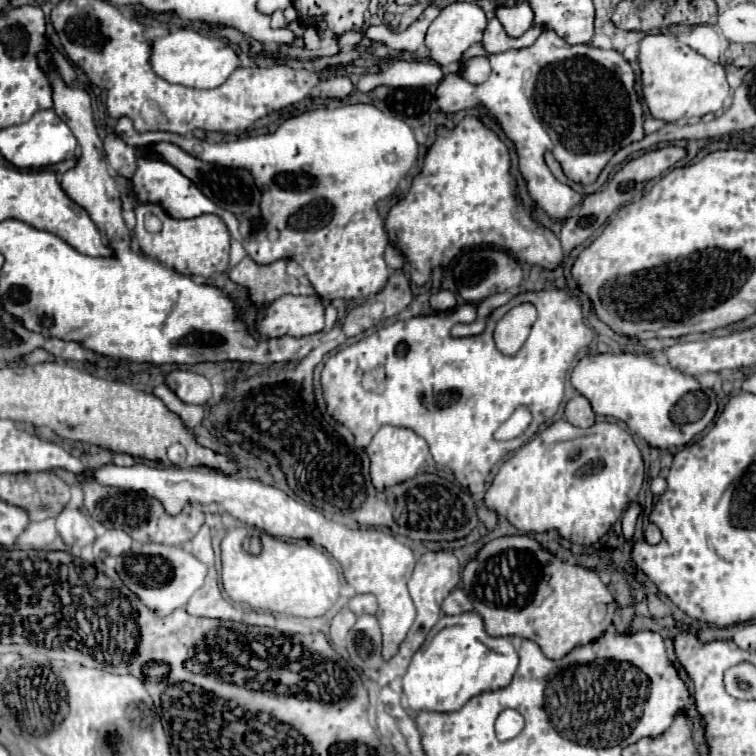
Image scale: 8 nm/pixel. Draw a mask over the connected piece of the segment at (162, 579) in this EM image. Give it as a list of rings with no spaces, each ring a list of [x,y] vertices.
[[[146,543],[132,547],[126,555],[116,559],[116,573],[124,581],[124,585],[138,595],[138,599],[152,609],[156,615],[166,617],[174,609],[184,607],[190,595],[202,587],[206,577],[206,565],[198,561],[192,553],[186,553],[180,547]]]

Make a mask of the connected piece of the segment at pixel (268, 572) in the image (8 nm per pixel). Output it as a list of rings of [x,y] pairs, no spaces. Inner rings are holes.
[[[236,527],[222,539],[220,551],[224,593],[234,603],[288,617],[322,617],[338,601],[338,571],[330,559],[312,545],[296,545],[250,527]],[[250,537],[258,537],[260,553],[250,551]]]

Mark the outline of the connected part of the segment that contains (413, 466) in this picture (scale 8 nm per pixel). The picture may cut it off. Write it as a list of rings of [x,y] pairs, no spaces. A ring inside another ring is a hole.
[[[384,425],[374,435],[372,443],[364,449],[370,457],[370,477],[378,491],[382,491],[390,485],[396,485],[396,483],[404,483],[404,479],[416,477],[428,455],[428,443],[422,437],[418,437],[410,429],[400,429],[400,427],[392,427],[392,425]]]

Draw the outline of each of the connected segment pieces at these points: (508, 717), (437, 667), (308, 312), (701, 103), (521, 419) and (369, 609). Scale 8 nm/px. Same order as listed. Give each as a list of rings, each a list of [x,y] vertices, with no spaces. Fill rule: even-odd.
[[[508,709],[508,711],[502,711],[496,719],[496,737],[500,741],[508,741],[512,737],[516,737],[524,727],[524,717],[514,711],[514,709]]]
[[[480,625],[444,627],[444,631],[440,631],[440,635],[434,635],[428,643],[424,643],[424,647],[420,647],[414,653],[412,663],[402,679],[410,709],[414,709],[418,713],[420,711],[440,711],[440,713],[458,711],[460,707],[464,707],[464,703],[468,703],[468,699],[472,699],[484,691],[498,691],[500,687],[508,687],[508,683],[512,681],[516,667],[518,667],[518,653],[516,651],[498,653],[498,651],[490,649],[486,643],[480,641],[480,639],[484,639],[484,629],[480,631],[478,627]]]
[[[282,295],[256,319],[256,331],[266,337],[306,337],[324,329],[324,301],[320,295]]]
[[[646,35],[640,43],[638,61],[642,69],[644,101],[656,119],[678,121],[704,117],[706,113],[716,113],[724,107],[724,99],[730,93],[726,69],[680,43],[676,35]]]
[[[518,407],[508,421],[504,421],[500,425],[500,429],[496,431],[496,439],[498,441],[506,441],[506,439],[514,439],[518,435],[522,435],[526,431],[526,425],[532,421],[532,415],[526,413],[526,407]]]
[[[356,595],[348,601],[348,609],[354,615],[364,615],[364,613],[374,613],[378,607],[374,595]]]

